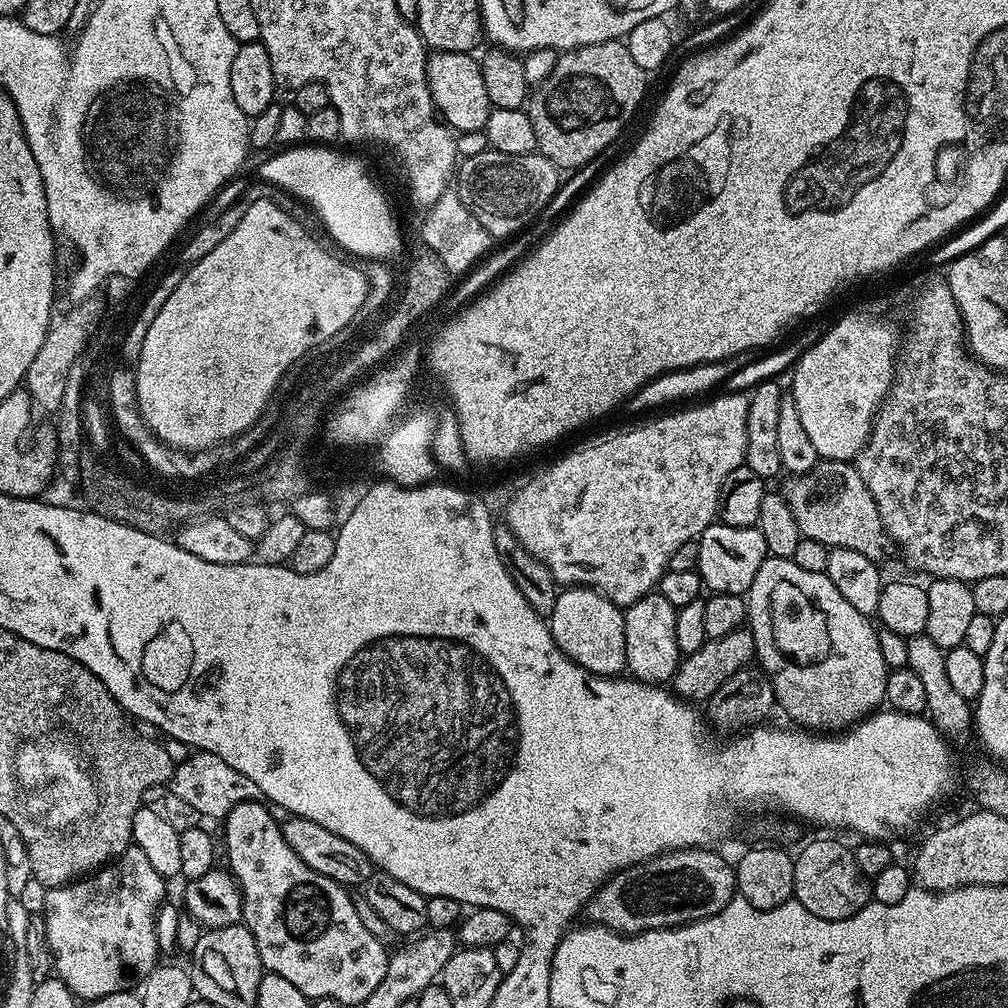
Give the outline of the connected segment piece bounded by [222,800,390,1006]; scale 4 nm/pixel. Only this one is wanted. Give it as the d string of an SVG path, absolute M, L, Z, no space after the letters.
M255 800L242 802L234 806L222 820L222 848L228 851L227 867L240 887L242 922L250 934L254 934L258 954L267 971L286 978L312 1000L336 998L341 1006L363 1005L364 1000L374 994L378 982L386 978L389 949L367 930L355 910L349 889L318 874L318 870L310 870L310 866L306 866L306 862L302 862L302 858L290 850L290 842L286 842L281 821L276 821L268 813L267 807L267 803Z

